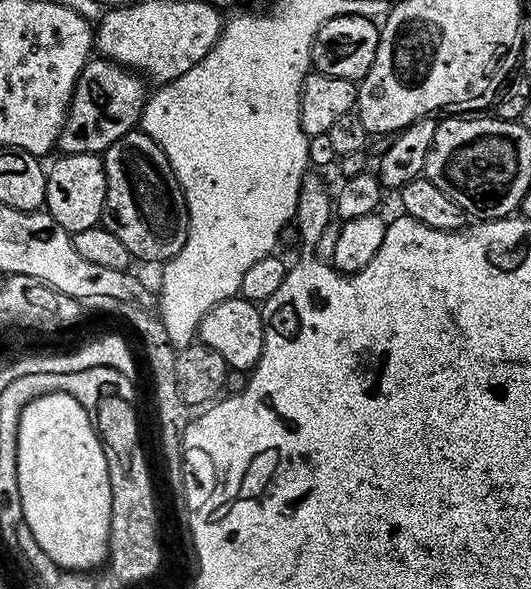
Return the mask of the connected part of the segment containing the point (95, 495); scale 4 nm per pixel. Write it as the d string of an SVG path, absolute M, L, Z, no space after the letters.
M52 393L49 396L38 398L36 401L30 402L25 407L20 422L20 447L19 447L19 463L22 467L20 473L20 487L28 492L28 500L32 504L36 504L36 512L29 514L26 518L26 524L37 539L39 546L53 559L57 567L65 569L71 573L91 573L91 568L96 568L105 563L109 559L108 538L111 534L111 488L112 477L108 470L108 454L97 431L97 425L94 423L94 416L84 408L82 402L78 398L72 397L68 393Z

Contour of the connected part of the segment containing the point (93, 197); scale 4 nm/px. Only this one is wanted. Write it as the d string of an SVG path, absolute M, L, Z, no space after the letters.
M90 153L65 155L48 172L47 211L70 234L97 227L104 219L109 195L110 183L107 171L99 155Z

